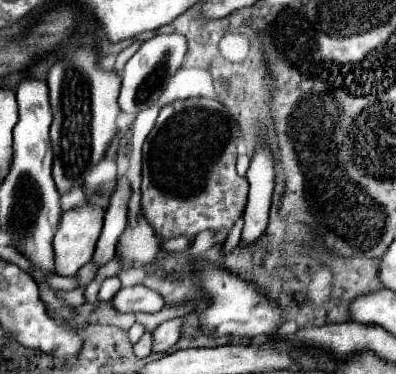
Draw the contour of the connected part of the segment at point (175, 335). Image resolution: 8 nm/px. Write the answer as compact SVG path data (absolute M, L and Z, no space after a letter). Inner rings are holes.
M172 318L172 320L162 322L154 330L154 348L152 348L152 352L166 352L166 350L170 350L176 344L176 340L180 338L180 334L182 334L184 320L186 318Z

